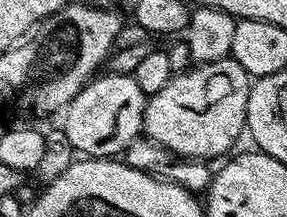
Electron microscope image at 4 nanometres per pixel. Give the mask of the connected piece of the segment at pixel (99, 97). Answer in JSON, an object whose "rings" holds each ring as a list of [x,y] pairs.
{"rings":[[[106,72],[83,86],[63,111],[62,129],[77,155],[89,158],[120,156],[141,137],[146,95],[130,74]]]}

